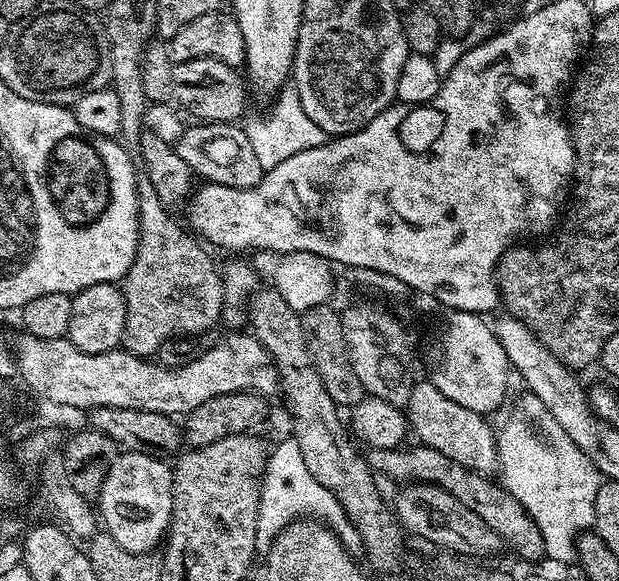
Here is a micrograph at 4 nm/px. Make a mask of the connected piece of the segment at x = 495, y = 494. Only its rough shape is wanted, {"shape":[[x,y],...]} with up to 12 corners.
{"shape":[[423,445],[371,448],[377,476],[458,497],[520,559],[545,558],[524,506],[487,474]]}

